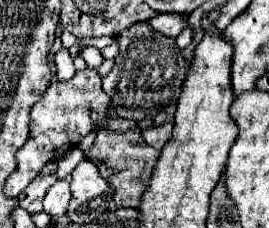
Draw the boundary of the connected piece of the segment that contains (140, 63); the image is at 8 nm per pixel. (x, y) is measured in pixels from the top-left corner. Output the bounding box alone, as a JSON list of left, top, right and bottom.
[103,22,189,112]

